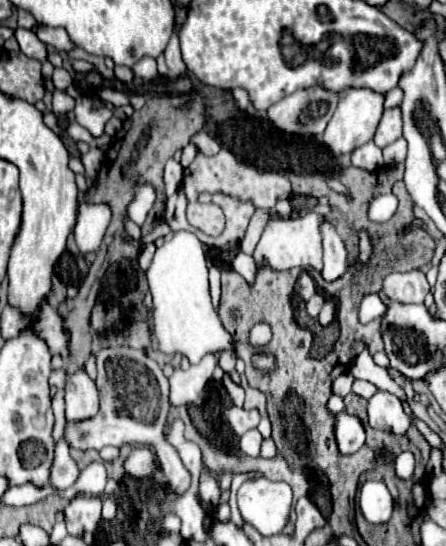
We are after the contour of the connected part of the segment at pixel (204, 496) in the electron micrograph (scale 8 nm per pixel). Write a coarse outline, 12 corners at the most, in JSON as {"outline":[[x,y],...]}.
{"outline":[[201,475],[199,497],[205,505],[217,507],[219,483]]}

